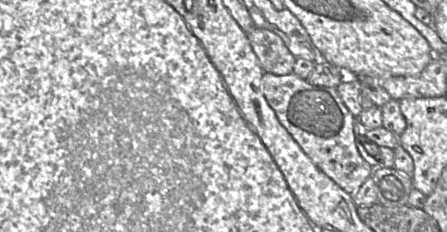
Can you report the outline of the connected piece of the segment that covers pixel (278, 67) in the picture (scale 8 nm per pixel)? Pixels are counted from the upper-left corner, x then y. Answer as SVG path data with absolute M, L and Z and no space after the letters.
M254 27L246 32L264 72L286 75L293 72L296 57L276 33Z

